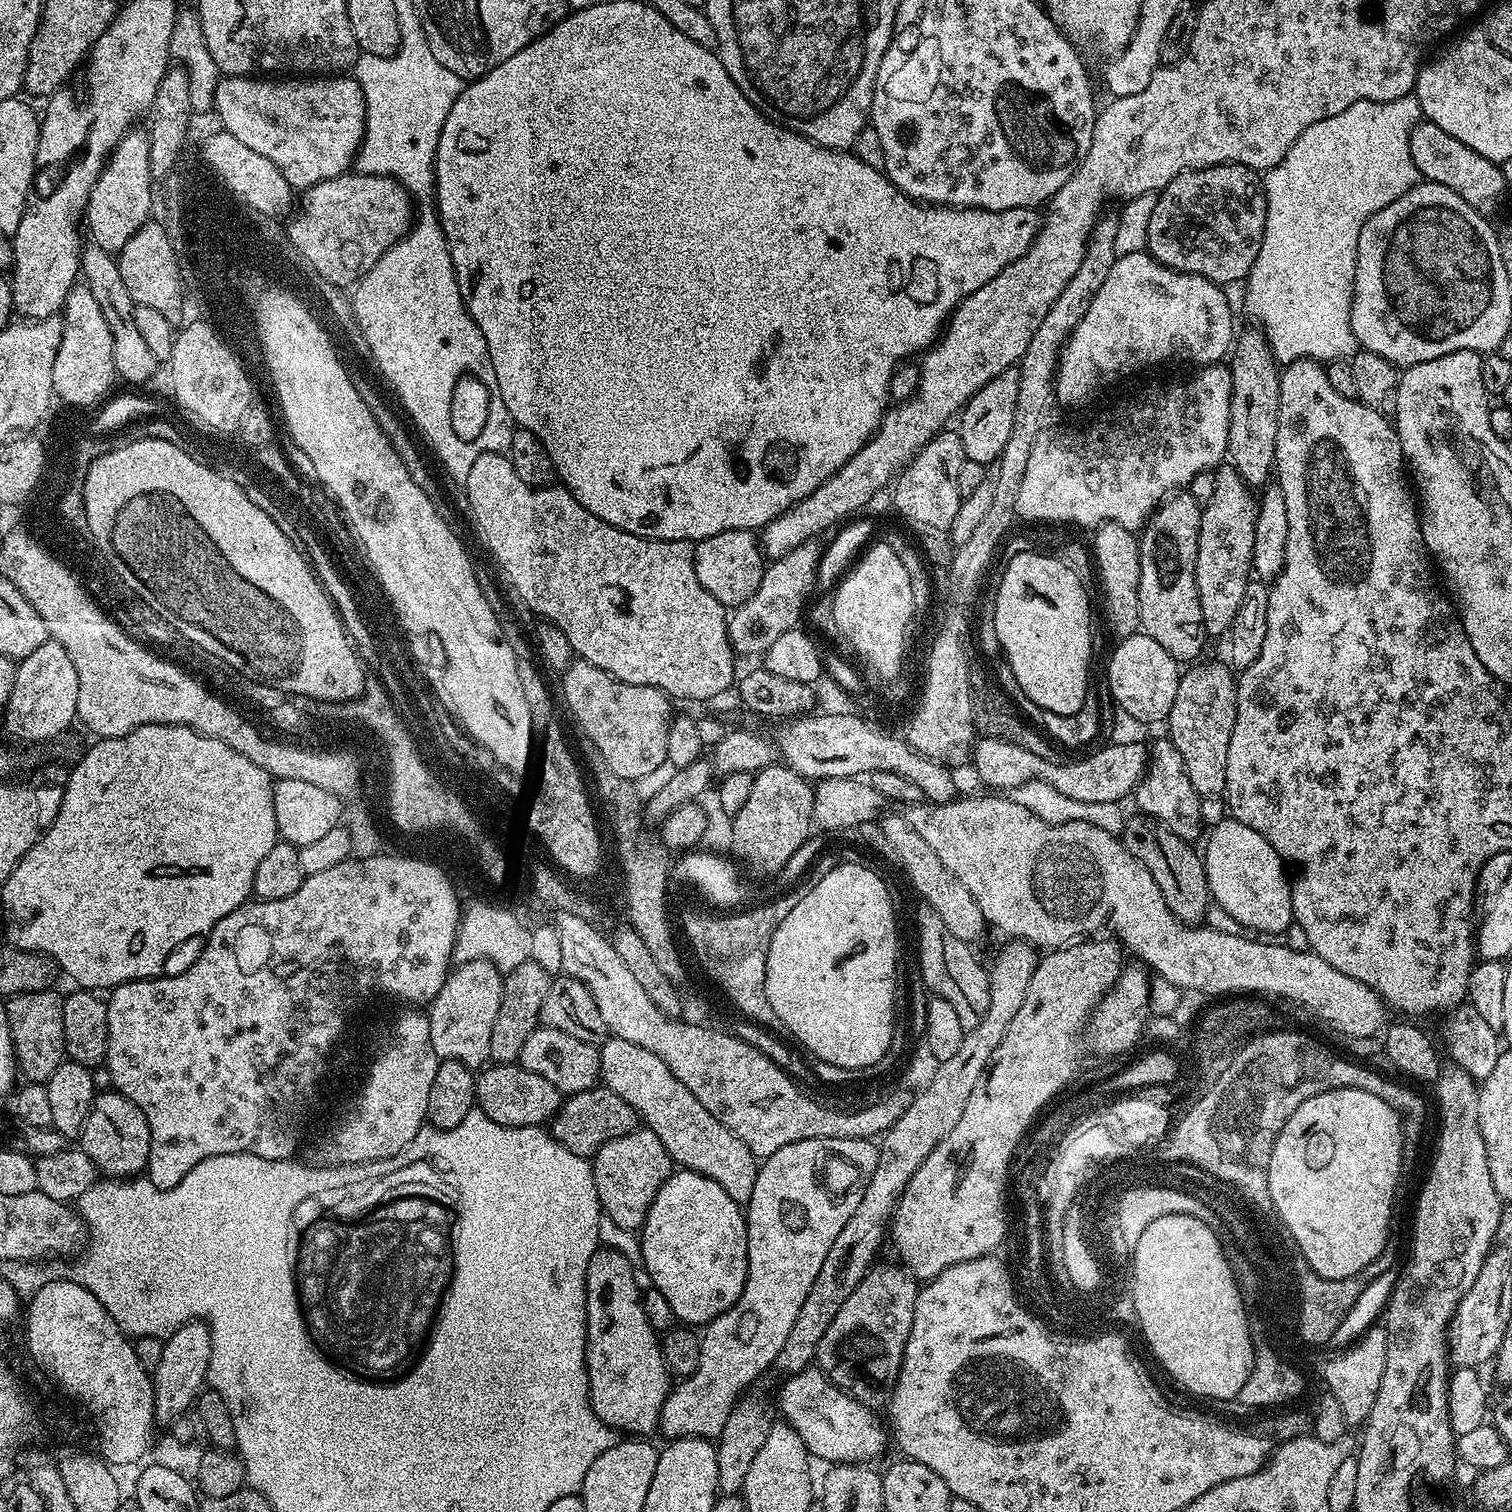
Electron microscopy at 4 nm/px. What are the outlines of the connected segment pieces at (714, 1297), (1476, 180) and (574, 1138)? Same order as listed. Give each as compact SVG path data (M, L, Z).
M673 1171L658 1190L639 1236L640 1256L652 1279L651 1287L658 1289L666 1302L670 1302L670 1310L674 1310L681 1325L707 1326L738 1302L748 1273L748 1221L741 1205L736 1204L718 1182L697 1172Z
M1421 122L1414 126L1410 134L1410 158L1414 158L1414 166L1425 181L1454 190L1462 202L1479 212L1492 214L1506 191L1500 165L1482 158L1482 154L1470 150L1470 146L1462 146L1458 138L1450 138L1446 130L1433 124Z
M597 1086L590 1090L571 1093L561 1103L550 1121L550 1135L559 1144L566 1146L566 1150L585 1158L591 1158L606 1142L635 1132L640 1123L638 1113L629 1104L622 1102L618 1094L614 1094L606 1087Z

